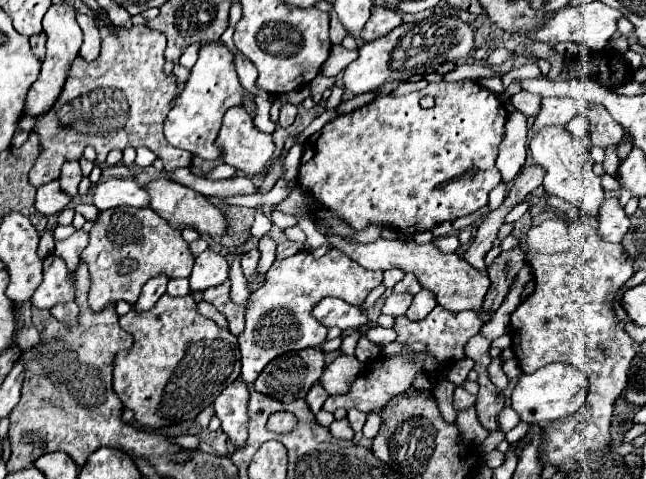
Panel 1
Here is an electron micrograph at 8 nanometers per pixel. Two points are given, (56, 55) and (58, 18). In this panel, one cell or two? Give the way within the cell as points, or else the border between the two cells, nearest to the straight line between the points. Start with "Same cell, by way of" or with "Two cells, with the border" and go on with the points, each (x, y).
Same cell, by way of (60, 37)

